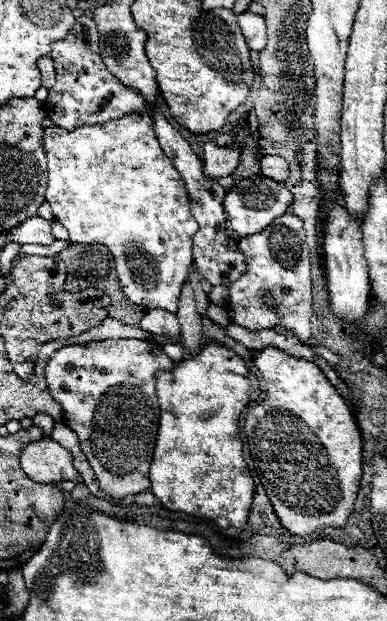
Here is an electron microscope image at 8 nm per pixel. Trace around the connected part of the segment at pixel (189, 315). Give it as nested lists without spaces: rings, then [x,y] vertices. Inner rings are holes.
[[[189,282],[183,284],[177,318],[181,324],[181,344],[189,348],[191,354],[197,354],[203,334],[201,334],[201,316],[195,308],[195,298],[193,298],[193,290]]]

